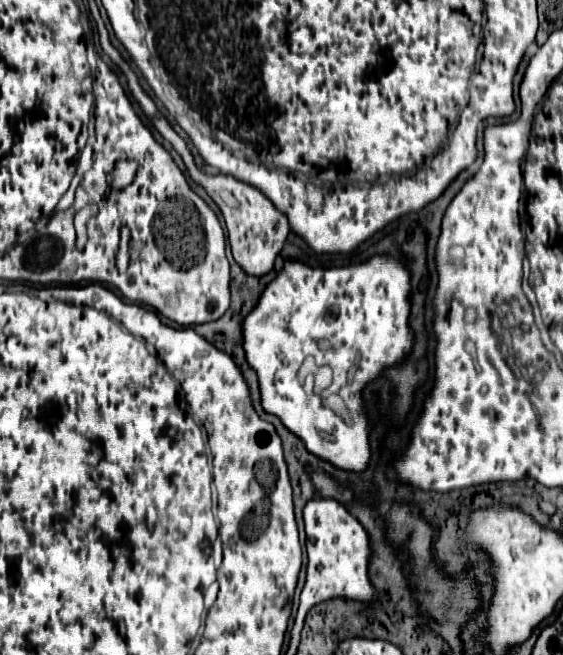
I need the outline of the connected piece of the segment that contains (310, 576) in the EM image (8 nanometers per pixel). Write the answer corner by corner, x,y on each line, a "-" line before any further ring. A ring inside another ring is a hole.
313,498
303,508
307,532
307,578
301,590
299,610
295,620
305,620
307,610
319,602
343,596
353,600
375,600
375,590
367,578
369,538
363,526
333,498

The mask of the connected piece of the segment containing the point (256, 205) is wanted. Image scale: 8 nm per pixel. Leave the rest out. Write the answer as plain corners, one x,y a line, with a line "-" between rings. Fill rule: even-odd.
167,120
163,122
151,122
157,132
173,146
173,150
181,156
181,160
185,162
185,168
187,168
187,174
189,178
203,186
205,192
211,196
211,200
219,206
223,218
225,218
225,226
227,226
227,238
229,238
229,246
231,246
231,254
235,258
235,262
243,268
245,274
249,276
265,276
267,272
273,270
273,262
277,258
277,254
281,252
285,240
287,240
287,234
289,234
289,224
287,224
287,218
277,212
277,208
271,204
271,200
267,200
257,188
245,184
245,182
239,182
235,180
233,176
227,176
227,174
217,174
217,176
207,176
203,174
201,170
197,170
195,162
193,162
193,156
191,156
191,150
187,148
185,140
169,126

